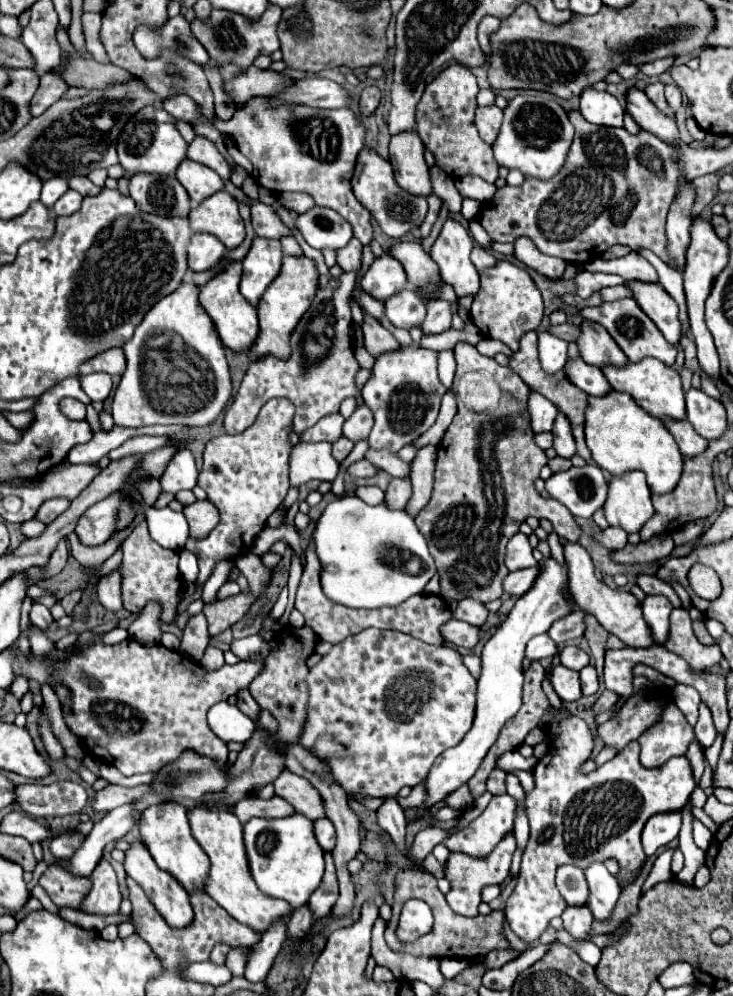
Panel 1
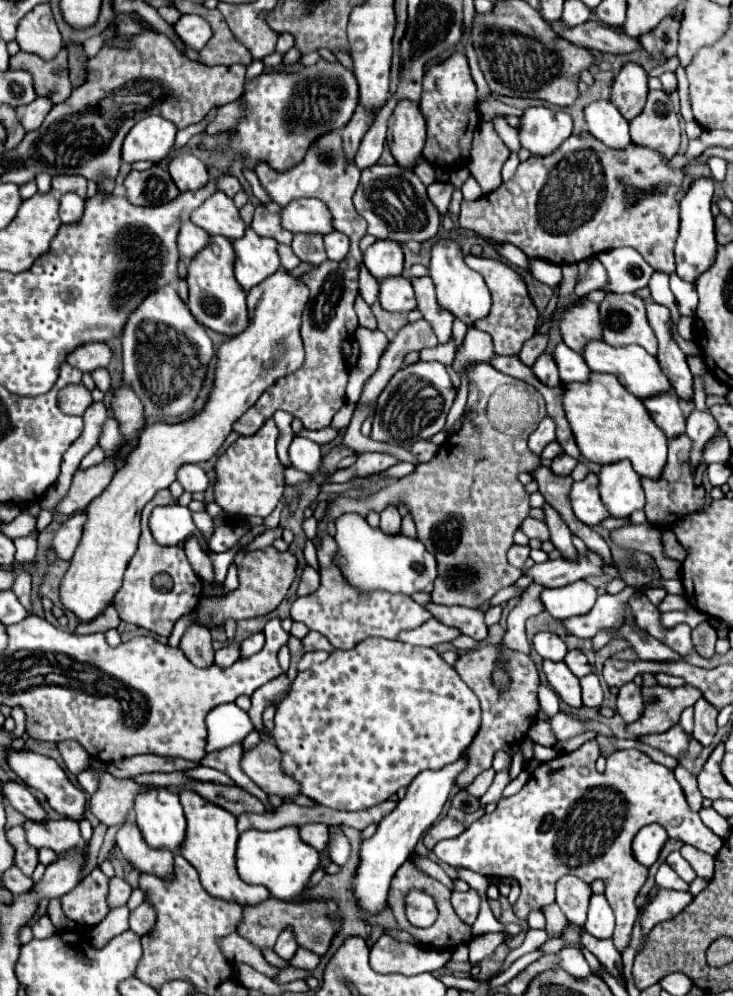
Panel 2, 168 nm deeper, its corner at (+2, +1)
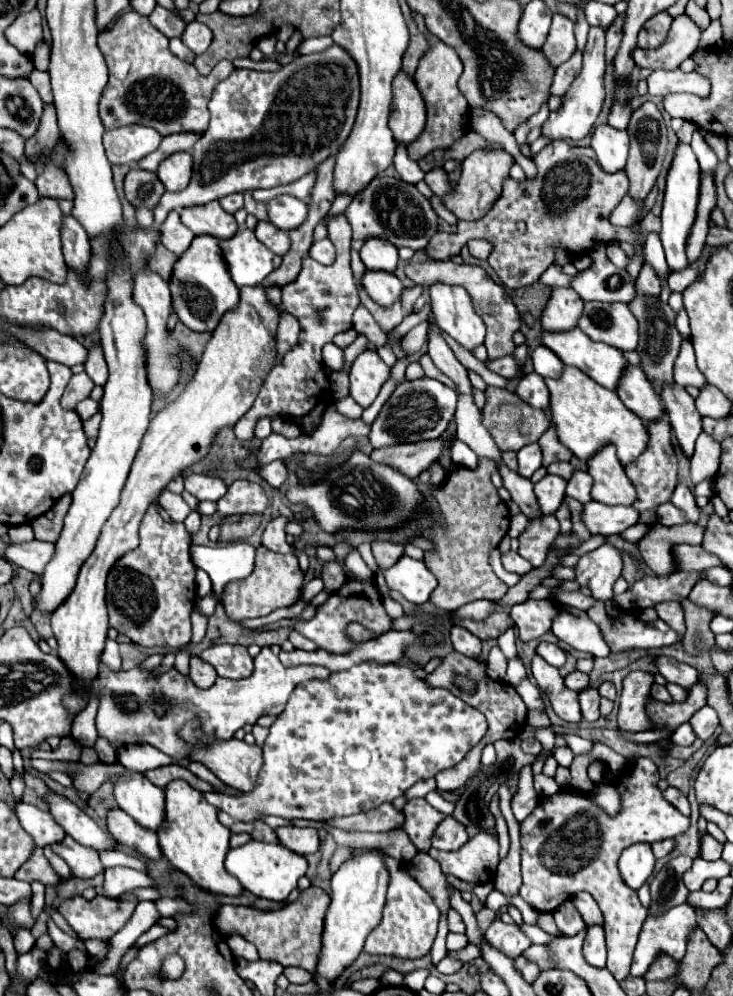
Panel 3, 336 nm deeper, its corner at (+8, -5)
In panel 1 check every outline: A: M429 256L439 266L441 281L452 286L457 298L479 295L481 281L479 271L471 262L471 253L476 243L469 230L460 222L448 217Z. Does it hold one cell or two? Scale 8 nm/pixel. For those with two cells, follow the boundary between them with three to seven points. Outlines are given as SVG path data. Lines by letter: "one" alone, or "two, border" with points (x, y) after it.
A: one

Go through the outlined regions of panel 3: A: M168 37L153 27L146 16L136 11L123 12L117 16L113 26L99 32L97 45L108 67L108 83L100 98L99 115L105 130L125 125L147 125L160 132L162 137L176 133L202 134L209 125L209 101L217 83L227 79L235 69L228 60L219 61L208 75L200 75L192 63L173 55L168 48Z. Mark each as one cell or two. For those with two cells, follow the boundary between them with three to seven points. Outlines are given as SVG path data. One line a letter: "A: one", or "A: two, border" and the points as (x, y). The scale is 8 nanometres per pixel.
A: one

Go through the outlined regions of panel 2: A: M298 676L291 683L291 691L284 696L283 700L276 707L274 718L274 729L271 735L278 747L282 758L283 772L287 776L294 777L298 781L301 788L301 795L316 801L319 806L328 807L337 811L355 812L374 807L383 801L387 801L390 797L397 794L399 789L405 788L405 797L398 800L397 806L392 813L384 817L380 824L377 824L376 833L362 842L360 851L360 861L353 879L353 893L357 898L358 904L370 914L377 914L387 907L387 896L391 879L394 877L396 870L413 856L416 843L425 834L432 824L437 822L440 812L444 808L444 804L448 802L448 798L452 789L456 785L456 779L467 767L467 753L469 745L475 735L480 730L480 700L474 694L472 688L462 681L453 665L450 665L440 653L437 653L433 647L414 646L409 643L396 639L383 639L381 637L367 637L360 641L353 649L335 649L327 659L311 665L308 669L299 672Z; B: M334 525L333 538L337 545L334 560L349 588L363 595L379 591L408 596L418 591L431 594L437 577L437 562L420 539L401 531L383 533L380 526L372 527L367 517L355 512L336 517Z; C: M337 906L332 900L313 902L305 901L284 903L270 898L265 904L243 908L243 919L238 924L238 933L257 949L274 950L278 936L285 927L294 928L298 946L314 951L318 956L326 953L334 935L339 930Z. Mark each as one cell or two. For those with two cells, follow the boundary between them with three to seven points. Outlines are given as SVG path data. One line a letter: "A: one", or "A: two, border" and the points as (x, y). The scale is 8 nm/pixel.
A: two, border (468, 748), (452, 762), (436, 769), (427, 768), (422, 770), (406, 788)
B: one
C: one

